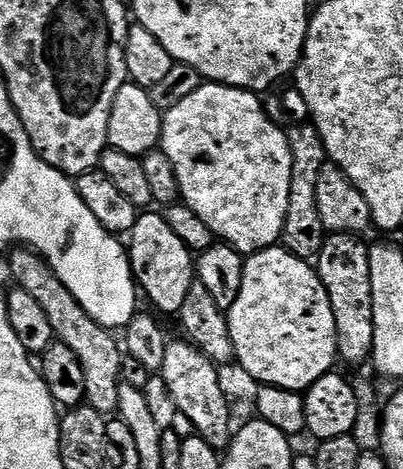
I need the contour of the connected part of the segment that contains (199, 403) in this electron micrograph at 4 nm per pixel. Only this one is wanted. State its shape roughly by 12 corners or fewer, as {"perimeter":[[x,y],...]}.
{"perimeter":[[169,341],[158,372],[193,431],[217,452],[234,437],[216,363]]}

